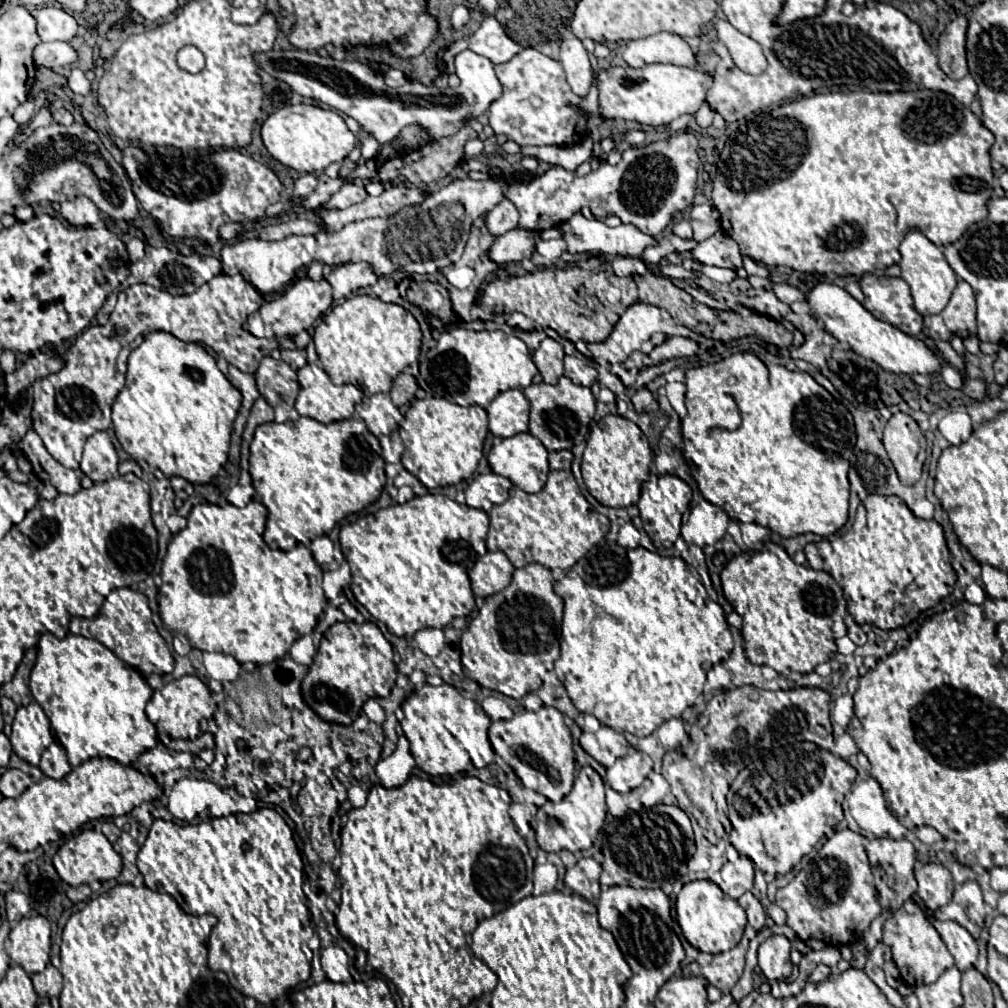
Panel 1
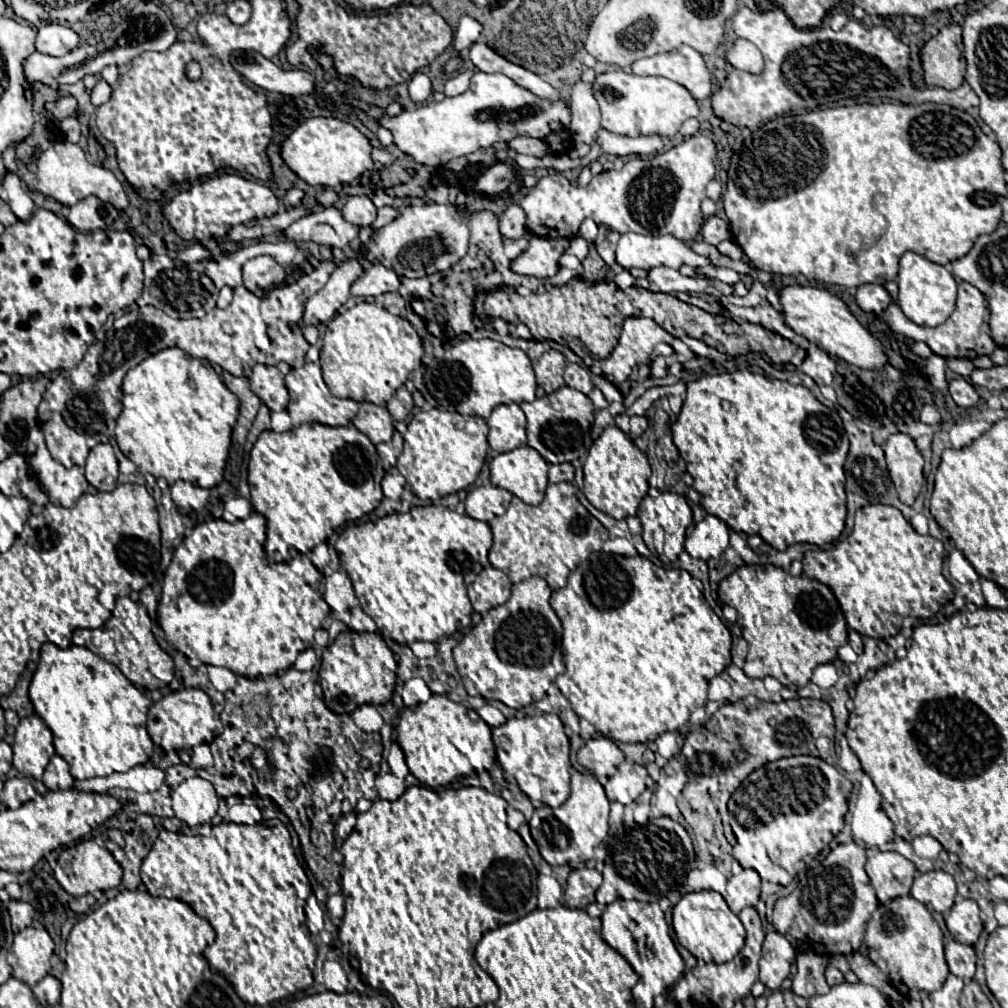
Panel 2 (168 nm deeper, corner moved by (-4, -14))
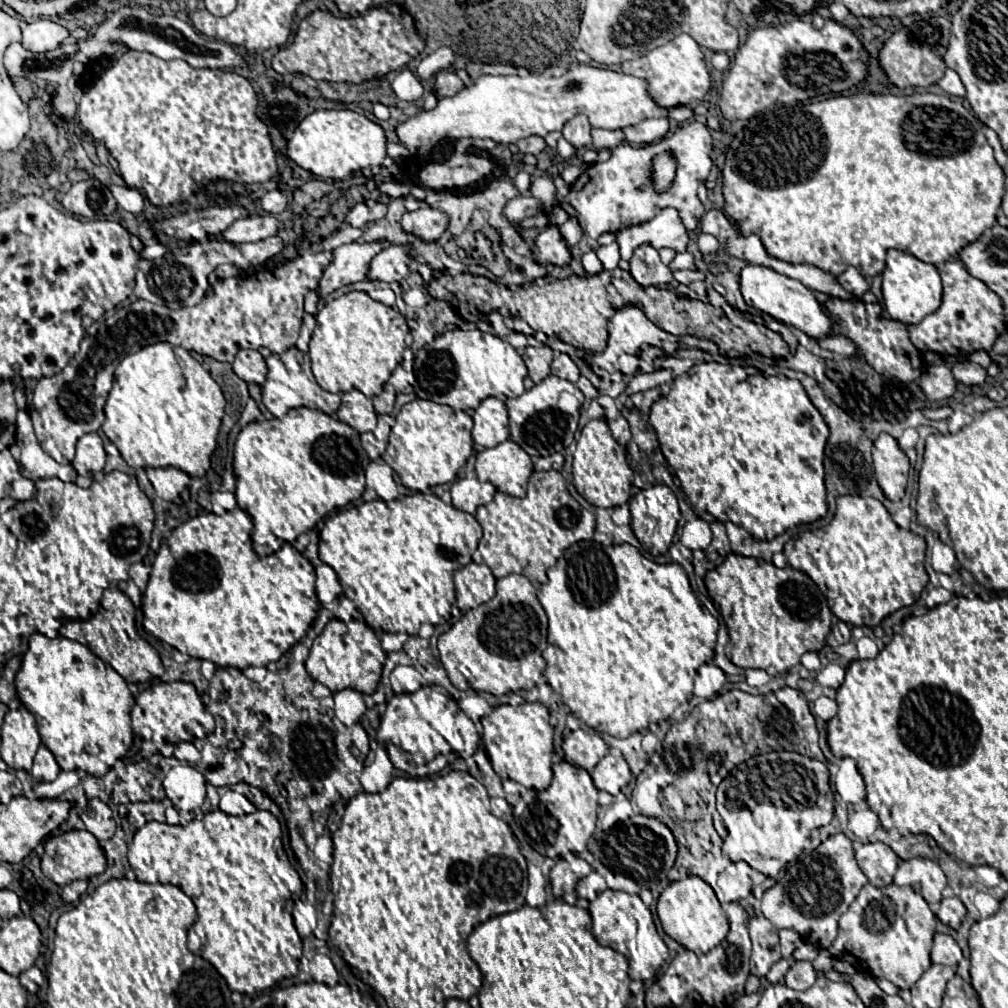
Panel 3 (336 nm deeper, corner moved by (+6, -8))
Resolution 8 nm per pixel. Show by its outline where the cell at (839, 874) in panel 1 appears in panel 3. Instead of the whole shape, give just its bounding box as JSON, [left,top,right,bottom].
[761,832,867,948]

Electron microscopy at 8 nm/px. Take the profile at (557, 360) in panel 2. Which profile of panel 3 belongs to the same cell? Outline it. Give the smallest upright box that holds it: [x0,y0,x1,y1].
[523,346,553,384]

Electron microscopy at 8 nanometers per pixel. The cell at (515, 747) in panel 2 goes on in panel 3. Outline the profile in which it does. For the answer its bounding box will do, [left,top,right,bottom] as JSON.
[483,702,553,790]

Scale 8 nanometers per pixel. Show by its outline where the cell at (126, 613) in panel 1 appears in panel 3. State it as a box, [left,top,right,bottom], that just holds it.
[59,589,163,684]

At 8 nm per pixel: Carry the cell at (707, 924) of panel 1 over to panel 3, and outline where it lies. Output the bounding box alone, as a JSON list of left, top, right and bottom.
[657,876,729,955]

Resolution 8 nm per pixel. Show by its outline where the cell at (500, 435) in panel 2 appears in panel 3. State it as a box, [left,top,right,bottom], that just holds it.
[473,398,509,448]

